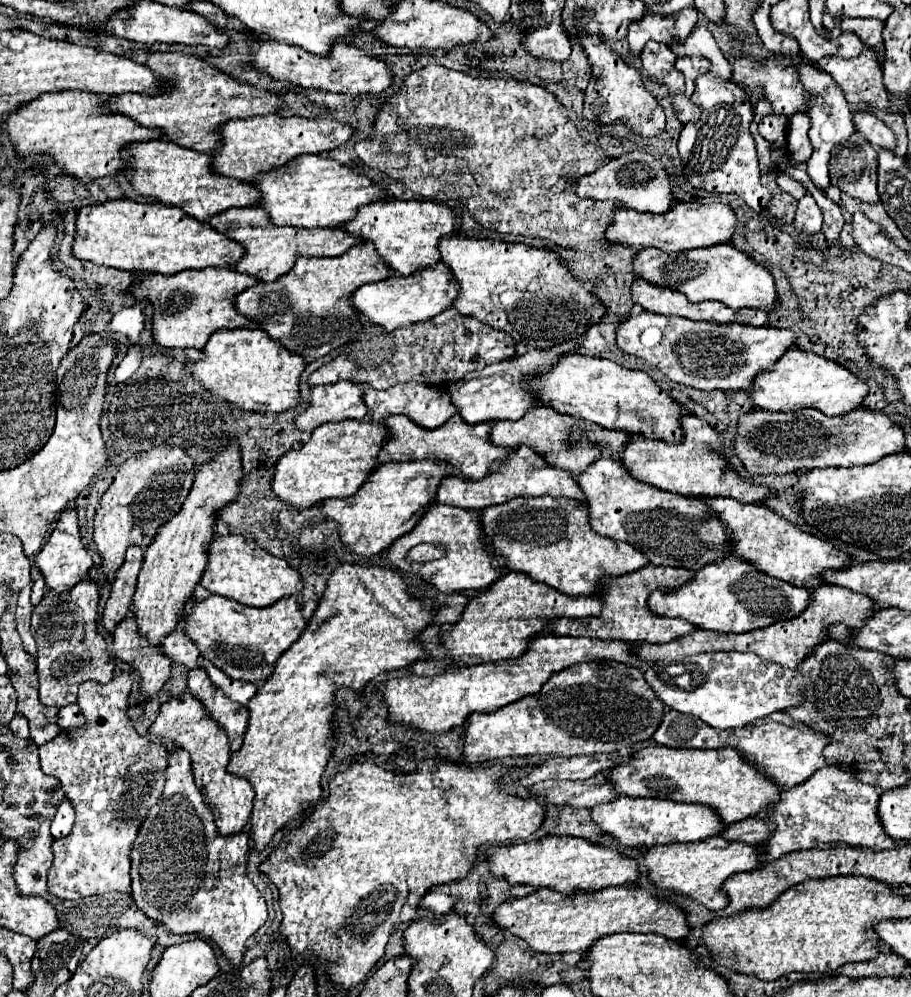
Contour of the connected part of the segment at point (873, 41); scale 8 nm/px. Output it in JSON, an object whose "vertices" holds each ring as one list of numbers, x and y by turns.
{"vertices":[[849,19,845,29,847,33,855,33,867,47,875,47,883,43,883,23,875,23,875,19]]}

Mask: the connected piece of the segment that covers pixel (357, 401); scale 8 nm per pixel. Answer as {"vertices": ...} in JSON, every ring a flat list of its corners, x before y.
{"vertices":[[337,381,333,385,315,385,311,387,309,393,309,407,295,417,295,427,299,431,311,433,315,427,329,423,329,421,345,421,345,419,365,419,369,415,363,399,361,399,361,389,355,383,349,381]]}

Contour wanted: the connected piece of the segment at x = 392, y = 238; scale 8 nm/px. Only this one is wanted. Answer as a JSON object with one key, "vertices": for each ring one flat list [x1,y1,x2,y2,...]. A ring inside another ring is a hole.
{"vertices":[[379,199,375,203,363,205,357,217,343,225,343,231,355,235,359,245,371,241,387,263,387,267,397,275,409,275,421,267,431,267,439,261,437,243,441,237,451,235,459,227,461,207,447,207,429,199,423,201,399,201,399,199]]}

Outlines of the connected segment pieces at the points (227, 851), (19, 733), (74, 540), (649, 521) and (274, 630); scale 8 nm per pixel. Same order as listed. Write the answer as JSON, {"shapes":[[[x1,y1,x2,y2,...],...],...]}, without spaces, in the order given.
{"shapes":[[[175,749,167,767,167,781,157,807,151,807,149,817,133,843,133,901,153,921,161,921,173,935,189,935,213,941,231,965,239,965,245,955,245,941,265,925,267,905,259,889,245,873,247,867,247,833,223,837,219,835,213,815,203,801,201,791,193,781,191,759,187,751]],[[15,715,15,717,13,717,13,721,9,723,9,727,11,727,11,731,13,731,13,735,15,735,15,737,19,737,19,739,27,739,27,737,29,737,27,719,25,719,23,715]],[[67,509,61,513,55,531,51,533,49,541,45,543,45,547,35,555,35,565,41,569,45,585,49,591,53,593,65,593,69,589,73,589,81,579,87,577,87,571,91,569,93,561,91,555,85,551,83,543,81,543,81,535,79,535,79,525,77,525,77,515,73,509]],[[619,455,611,459,597,459,593,461,587,471,579,473,577,477,579,487,585,495,585,503,589,509,589,525,593,531,597,531,603,537,611,537,615,541,623,541,633,545,637,551,641,551,651,563,657,565,671,565,671,567,687,567,697,571,697,567,703,567,705,563,713,563,717,559,729,557,729,545,725,537,725,527,721,527,721,521,709,511,699,499,667,493,657,487,645,485,641,481,635,481,625,467,619,461]],[[221,595,197,599,185,613,185,635,193,639,203,657,219,667,231,679,263,683,275,667,275,661,303,633,305,619,297,597,285,597,269,607,245,607]]]}

